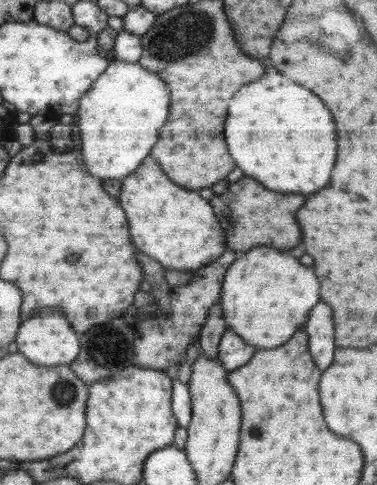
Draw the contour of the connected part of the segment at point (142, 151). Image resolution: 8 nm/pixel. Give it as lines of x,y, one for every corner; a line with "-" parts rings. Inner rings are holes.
111,60
99,78
80,99
76,132
82,140
89,172
99,178
121,178
132,174
150,155
161,126
169,118
171,92
159,75
139,63

